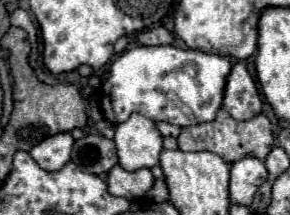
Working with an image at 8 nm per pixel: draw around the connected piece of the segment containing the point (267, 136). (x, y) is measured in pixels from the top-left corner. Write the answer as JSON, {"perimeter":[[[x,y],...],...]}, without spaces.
{"perimeter":[[[218,111],[214,121],[198,123],[184,127],[178,135],[178,149],[182,151],[212,151],[220,155],[226,163],[236,163],[246,155],[254,155],[256,159],[264,159],[272,149],[272,127],[266,115],[256,115],[250,121],[236,121],[226,111]]]}

